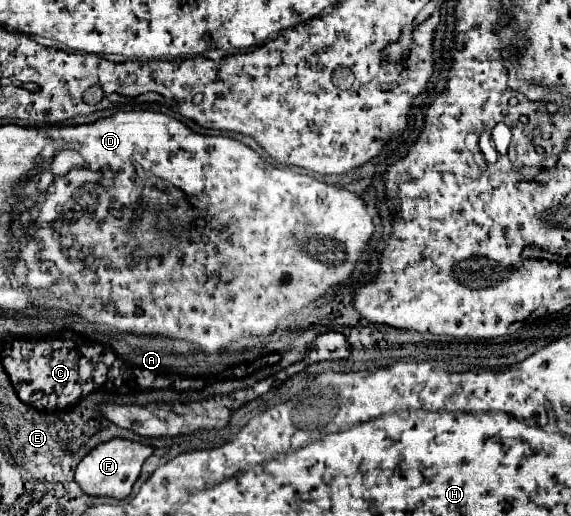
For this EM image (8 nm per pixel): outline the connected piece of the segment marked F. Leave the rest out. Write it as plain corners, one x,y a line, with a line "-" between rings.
123,438
103,442
97,448
93,448
79,462
77,472
75,472
75,482
89,496
107,496
107,498
115,498
115,500
125,500
131,494
133,484
141,474
143,462
151,454
153,454
153,448
139,444
139,442
131,442
131,440
123,440

